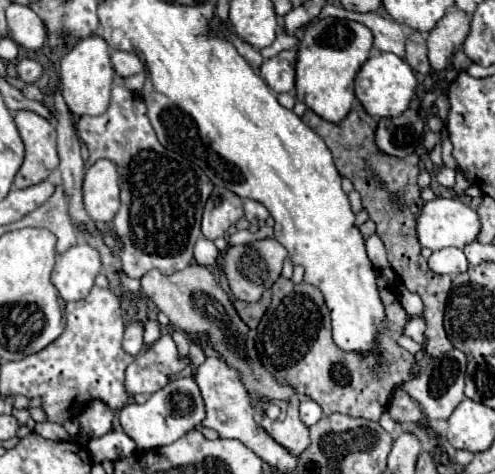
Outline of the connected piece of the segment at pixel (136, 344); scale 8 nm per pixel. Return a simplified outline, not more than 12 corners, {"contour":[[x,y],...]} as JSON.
{"contour":[[131,322],[123,350],[137,356],[143,350],[143,324]]}

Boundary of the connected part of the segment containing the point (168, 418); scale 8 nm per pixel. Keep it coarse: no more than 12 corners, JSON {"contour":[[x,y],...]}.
{"contour":[[193,378],[125,404],[139,450],[167,446],[205,418]]}

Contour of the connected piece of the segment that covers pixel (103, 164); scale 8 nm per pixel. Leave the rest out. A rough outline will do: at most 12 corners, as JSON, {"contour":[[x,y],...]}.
{"contour":[[111,160],[85,172],[85,210],[109,224],[119,210],[119,174]]}

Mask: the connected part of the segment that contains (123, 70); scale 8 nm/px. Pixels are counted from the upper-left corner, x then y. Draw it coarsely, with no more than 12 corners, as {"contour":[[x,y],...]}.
{"contour":[[111,52],[113,68],[119,76],[129,78],[145,70],[133,52]]}

